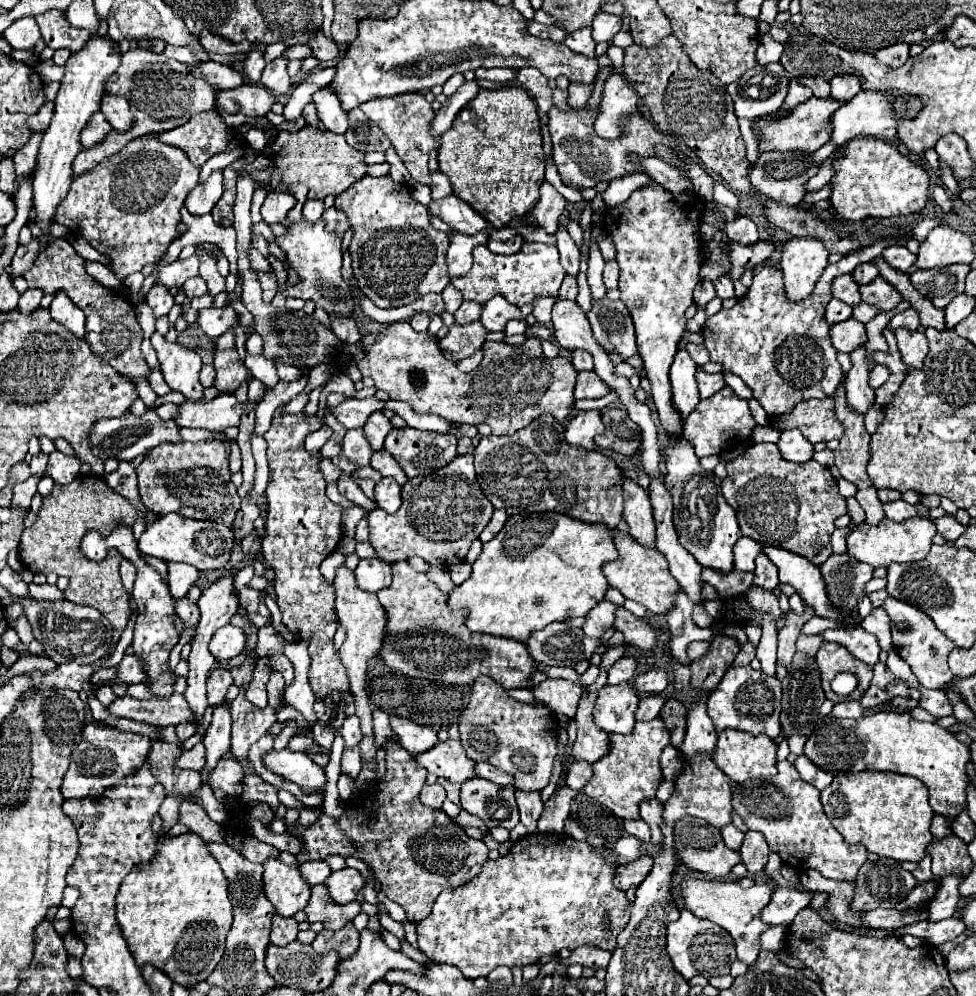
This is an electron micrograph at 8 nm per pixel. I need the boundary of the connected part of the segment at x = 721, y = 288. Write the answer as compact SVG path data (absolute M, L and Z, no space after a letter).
M721 276L721 278L717 278L715 282L715 290L717 290L717 296L719 298L733 298L735 296L735 290L733 290L733 280L729 278L729 276Z

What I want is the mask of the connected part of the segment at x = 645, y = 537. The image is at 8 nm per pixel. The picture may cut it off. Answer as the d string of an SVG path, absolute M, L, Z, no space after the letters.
M631 478L623 480L623 518L629 526L629 534L643 546L655 546L655 520L651 516L651 504L647 492Z

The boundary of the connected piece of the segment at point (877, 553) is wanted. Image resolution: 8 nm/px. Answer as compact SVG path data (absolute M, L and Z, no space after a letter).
M917 516L915 520L905 520L903 524L897 524L893 520L883 520L877 526L871 524L857 524L851 528L851 532L847 534L847 554L849 558L857 560L857 562L865 562L871 568L881 568L881 566L889 566L893 562L915 562L915 560L923 560L931 548L931 538L937 534L933 520Z

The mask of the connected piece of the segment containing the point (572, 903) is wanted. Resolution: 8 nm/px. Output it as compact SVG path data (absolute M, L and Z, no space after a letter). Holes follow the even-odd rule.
M529 834L515 842L509 854L497 860L487 860L479 876L459 888L445 890L435 900L431 914L417 924L419 950L431 962L453 964L463 972L463 976L471 978L487 976L497 966L511 968L535 964L541 956L559 954L563 948L575 950L583 944L613 950L615 936L629 916L625 892L619 892L613 886L615 862L617 860L609 848L591 848L587 842L573 840L565 834ZM605 912L611 912L611 944L603 940L601 920Z

